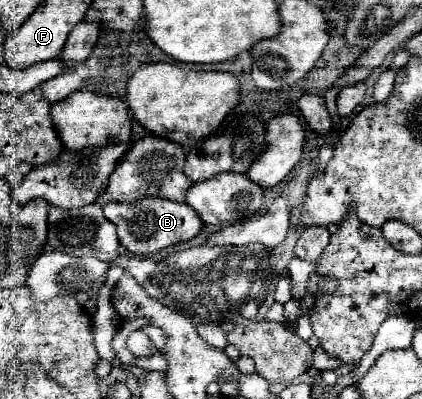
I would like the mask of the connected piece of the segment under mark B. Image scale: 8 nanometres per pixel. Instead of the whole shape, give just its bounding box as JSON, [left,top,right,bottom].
[104,196,202,256]

